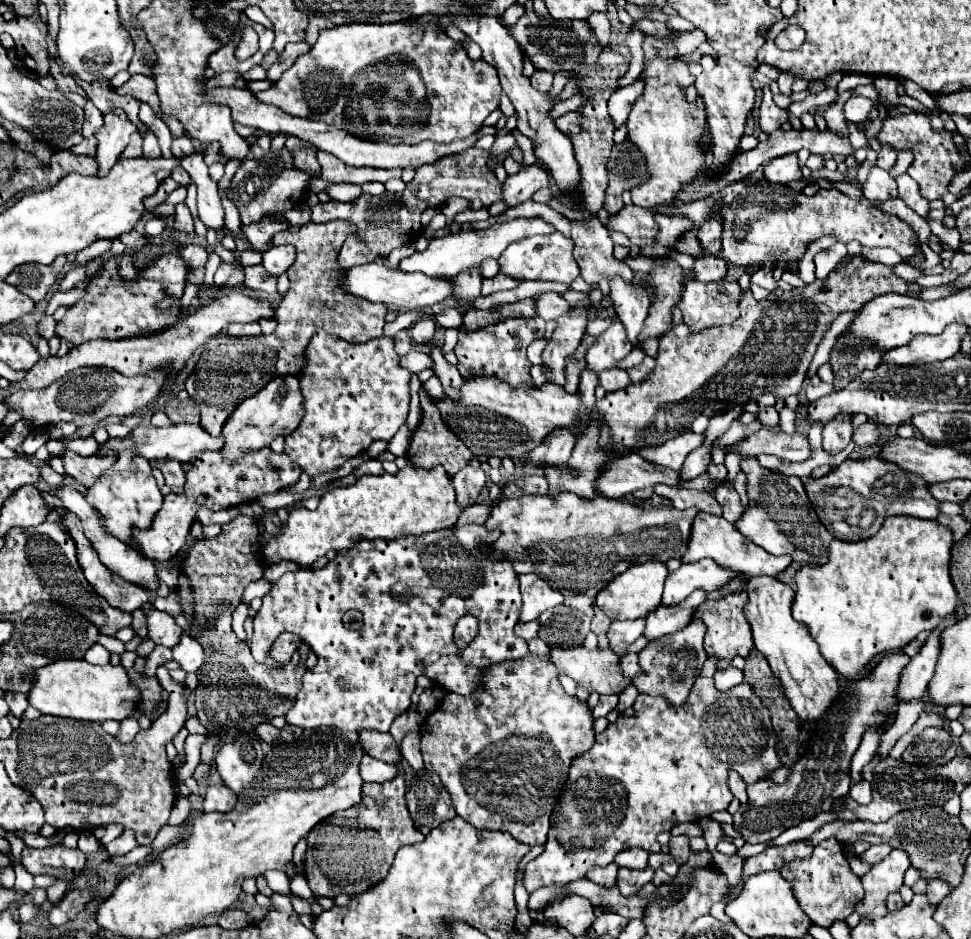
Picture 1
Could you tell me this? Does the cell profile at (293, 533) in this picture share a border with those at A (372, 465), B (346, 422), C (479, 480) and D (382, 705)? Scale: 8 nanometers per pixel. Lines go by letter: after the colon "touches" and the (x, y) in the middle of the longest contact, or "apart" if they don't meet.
A: touches (375, 473)
B: apart
C: touches (456, 493)
D: touches (396, 537)

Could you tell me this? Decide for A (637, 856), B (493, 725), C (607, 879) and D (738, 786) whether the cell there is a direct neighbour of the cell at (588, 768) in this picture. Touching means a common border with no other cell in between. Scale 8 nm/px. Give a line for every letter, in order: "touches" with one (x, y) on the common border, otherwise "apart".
A: touches (631, 847)
B: touches (567, 778)
C: touches (597, 866)
D: touches (739, 776)

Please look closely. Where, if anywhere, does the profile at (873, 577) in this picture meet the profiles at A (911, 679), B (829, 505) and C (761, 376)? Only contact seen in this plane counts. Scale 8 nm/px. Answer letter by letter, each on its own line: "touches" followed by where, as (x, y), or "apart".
A: touches (942, 619)
B: touches (881, 526)
C: apart

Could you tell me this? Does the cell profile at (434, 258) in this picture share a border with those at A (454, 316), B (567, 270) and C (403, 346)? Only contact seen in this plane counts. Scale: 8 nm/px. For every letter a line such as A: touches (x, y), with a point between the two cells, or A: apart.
A: apart
B: touches (504, 249)
C: apart

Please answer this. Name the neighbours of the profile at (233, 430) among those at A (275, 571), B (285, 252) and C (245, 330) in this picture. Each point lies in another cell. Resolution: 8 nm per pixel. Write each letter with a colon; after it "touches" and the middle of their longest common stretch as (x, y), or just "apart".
A: apart
B: apart
C: apart

